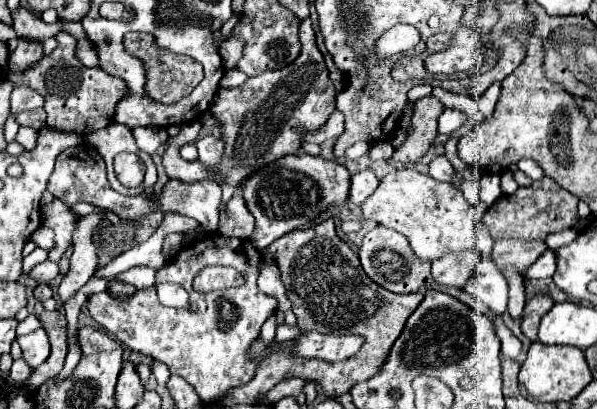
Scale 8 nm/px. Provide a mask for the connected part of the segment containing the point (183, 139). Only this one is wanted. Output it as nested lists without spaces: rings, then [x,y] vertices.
[[[311,18],[301,22],[299,40],[303,42],[303,48],[299,58],[293,64],[281,70],[271,70],[271,72],[263,72],[259,76],[247,78],[247,82],[239,88],[233,88],[233,90],[221,88],[211,100],[209,110],[219,120],[221,140],[225,142],[225,152],[219,166],[213,170],[207,170],[199,160],[187,162],[179,156],[177,148],[180,149],[183,145],[194,141],[202,128],[199,121],[194,121],[190,122],[189,126],[182,126],[175,139],[169,140],[171,146],[163,156],[163,166],[167,176],[189,184],[211,178],[217,184],[227,182],[239,188],[251,174],[255,174],[255,170],[287,154],[299,156],[305,132],[319,130],[335,110],[335,104],[333,104],[335,88],[329,80],[329,70],[325,66],[323,54],[315,44]]]

